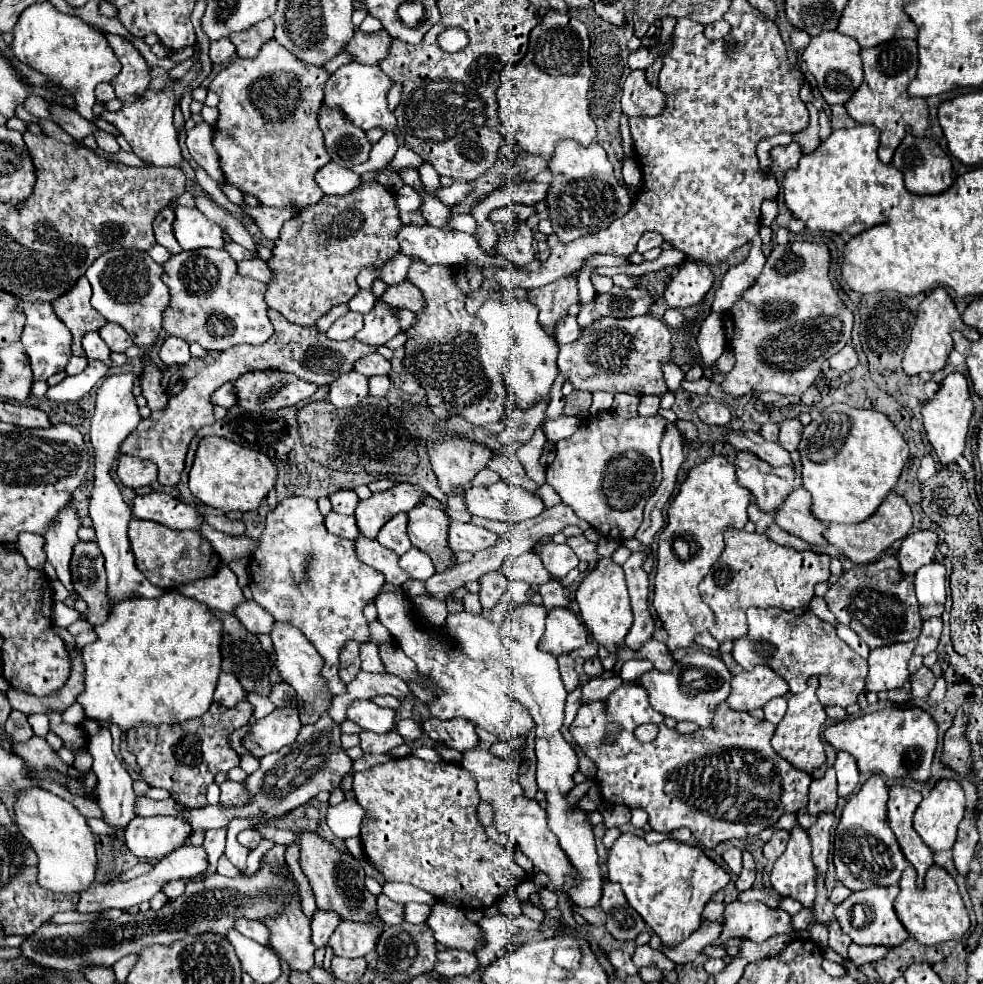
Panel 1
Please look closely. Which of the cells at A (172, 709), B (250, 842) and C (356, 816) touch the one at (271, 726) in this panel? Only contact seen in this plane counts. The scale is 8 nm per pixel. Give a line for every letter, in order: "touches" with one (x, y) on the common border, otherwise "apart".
A: apart
B: apart
C: apart

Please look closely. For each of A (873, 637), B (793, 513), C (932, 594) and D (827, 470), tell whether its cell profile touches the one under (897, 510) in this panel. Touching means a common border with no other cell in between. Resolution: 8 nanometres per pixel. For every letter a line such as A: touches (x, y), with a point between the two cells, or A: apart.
A: touches (872, 561)
B: touches (824, 536)
C: apart
D: touches (865, 518)

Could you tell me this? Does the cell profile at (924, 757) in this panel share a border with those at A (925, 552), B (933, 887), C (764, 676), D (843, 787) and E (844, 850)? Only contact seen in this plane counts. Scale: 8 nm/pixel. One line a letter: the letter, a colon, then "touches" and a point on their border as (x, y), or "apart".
A: apart
B: apart
C: apart
D: touches (853, 759)
E: touches (881, 775)

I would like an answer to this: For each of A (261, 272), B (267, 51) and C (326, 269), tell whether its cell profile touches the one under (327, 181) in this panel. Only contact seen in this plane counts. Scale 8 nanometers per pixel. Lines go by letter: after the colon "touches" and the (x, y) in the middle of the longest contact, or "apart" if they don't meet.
A: apart
B: touches (316, 181)
C: touches (342, 195)

